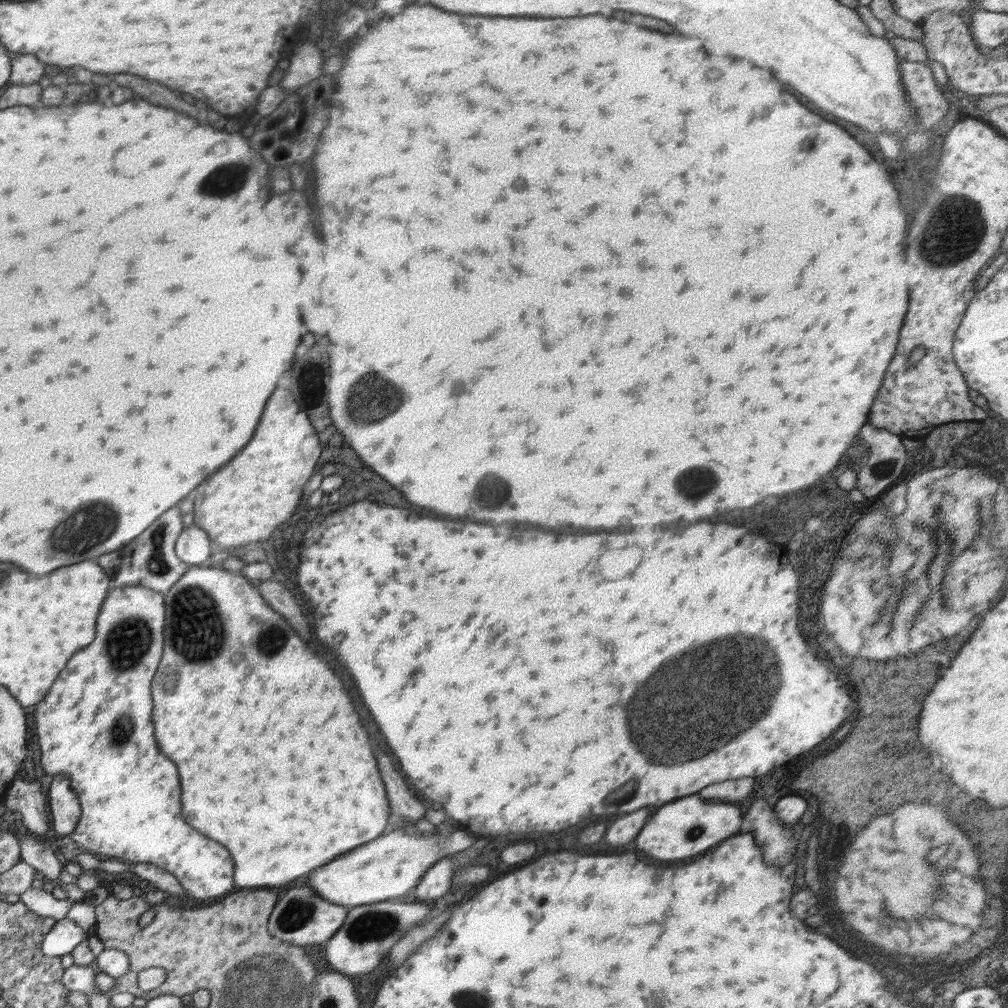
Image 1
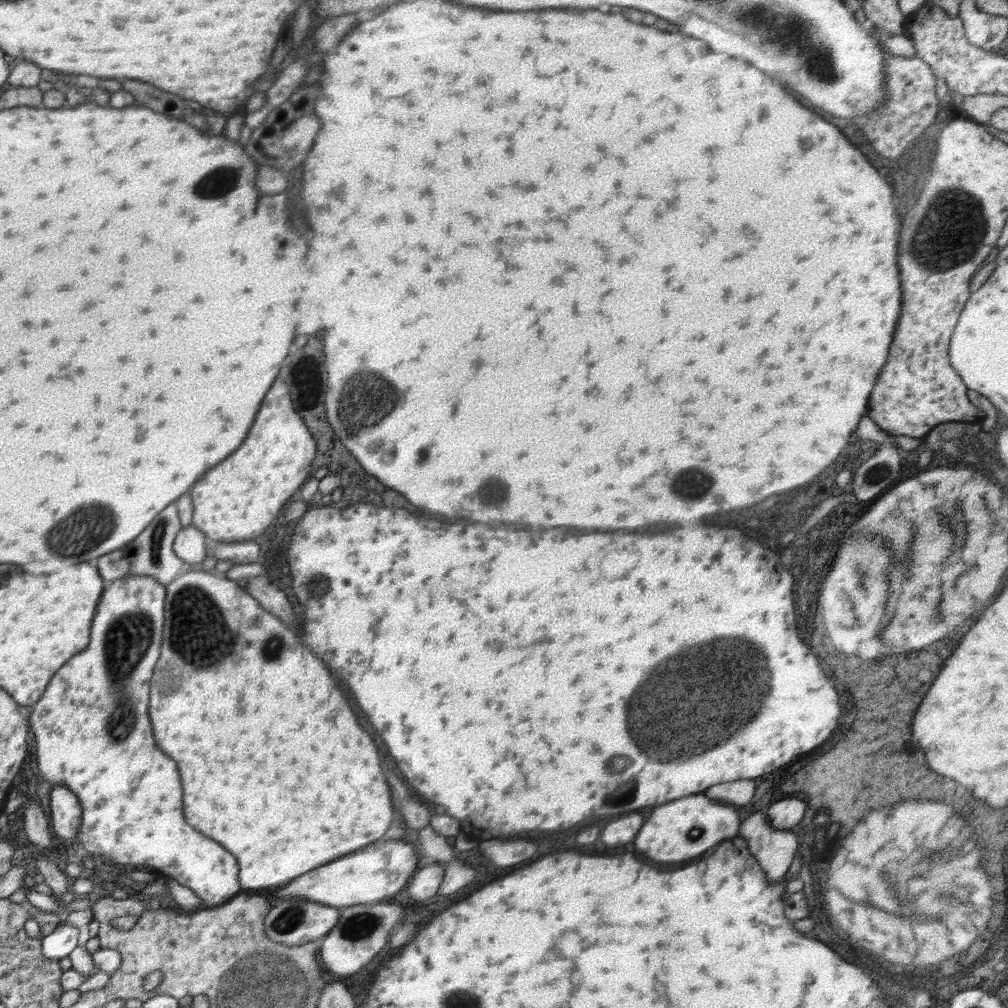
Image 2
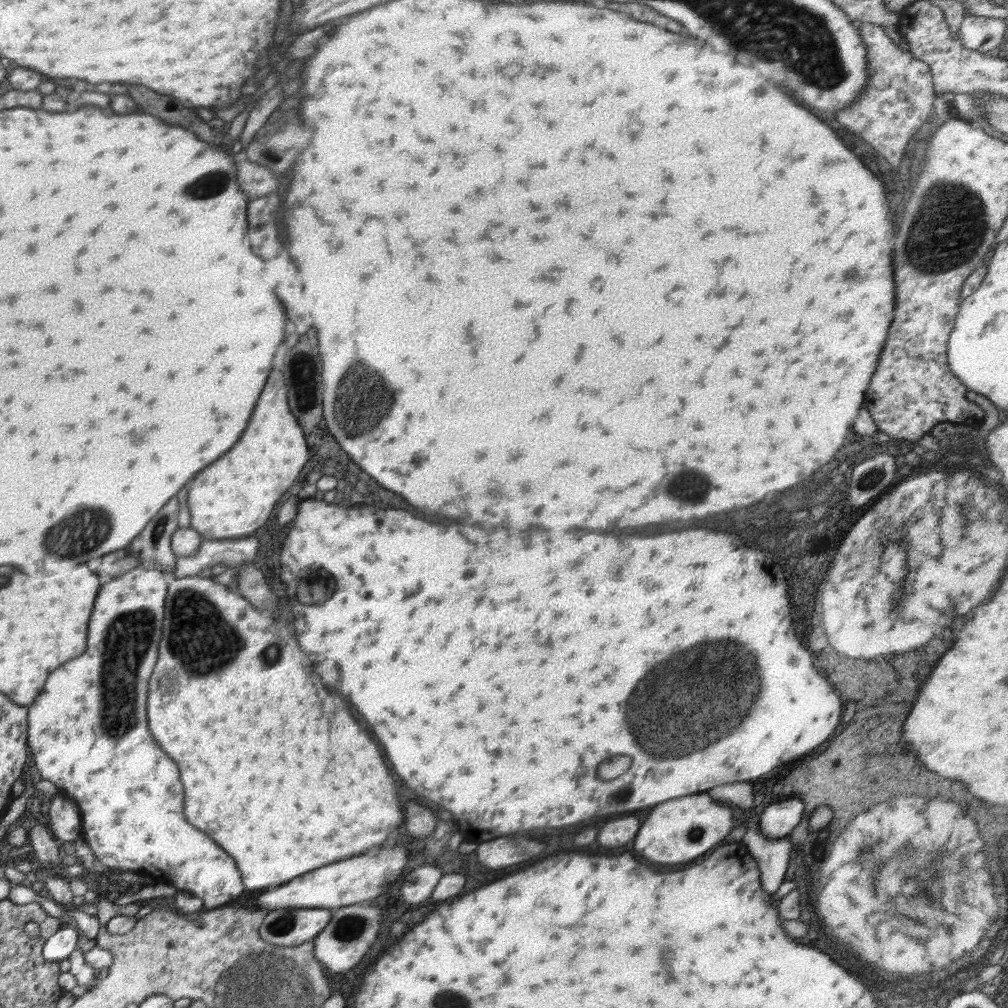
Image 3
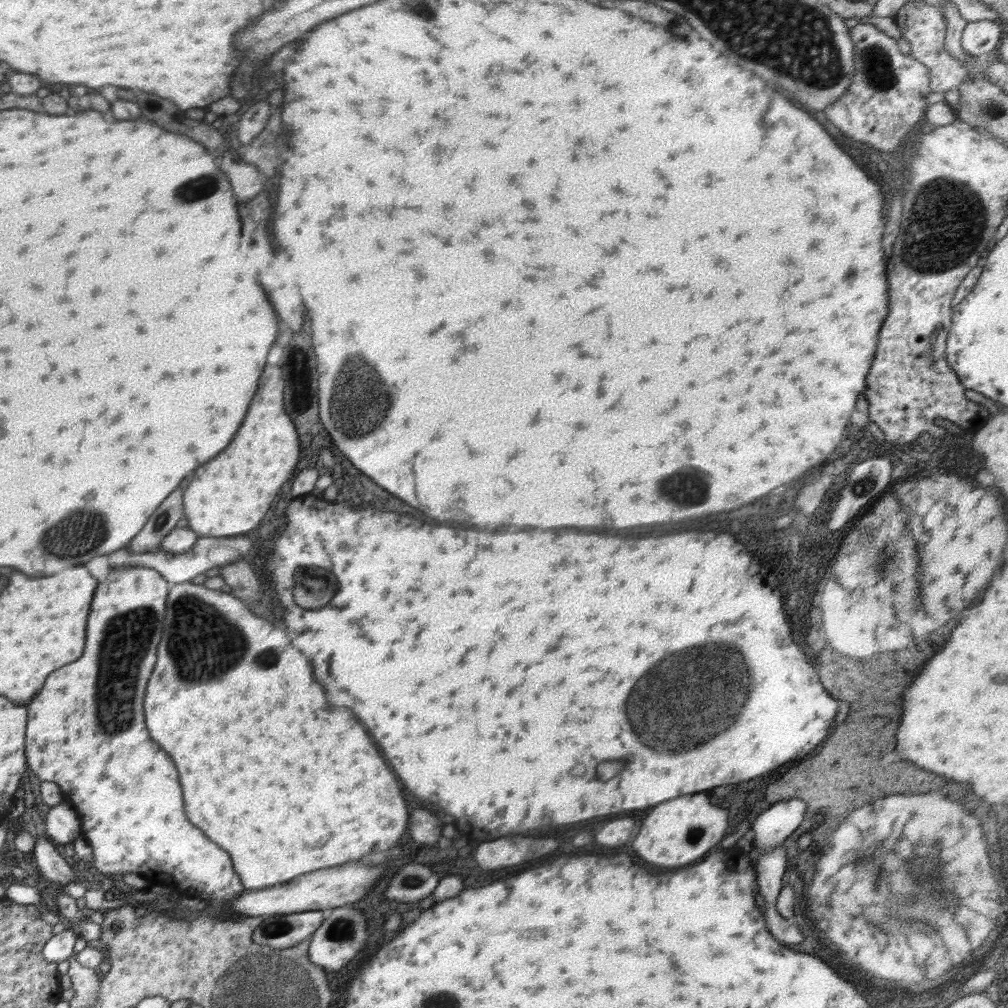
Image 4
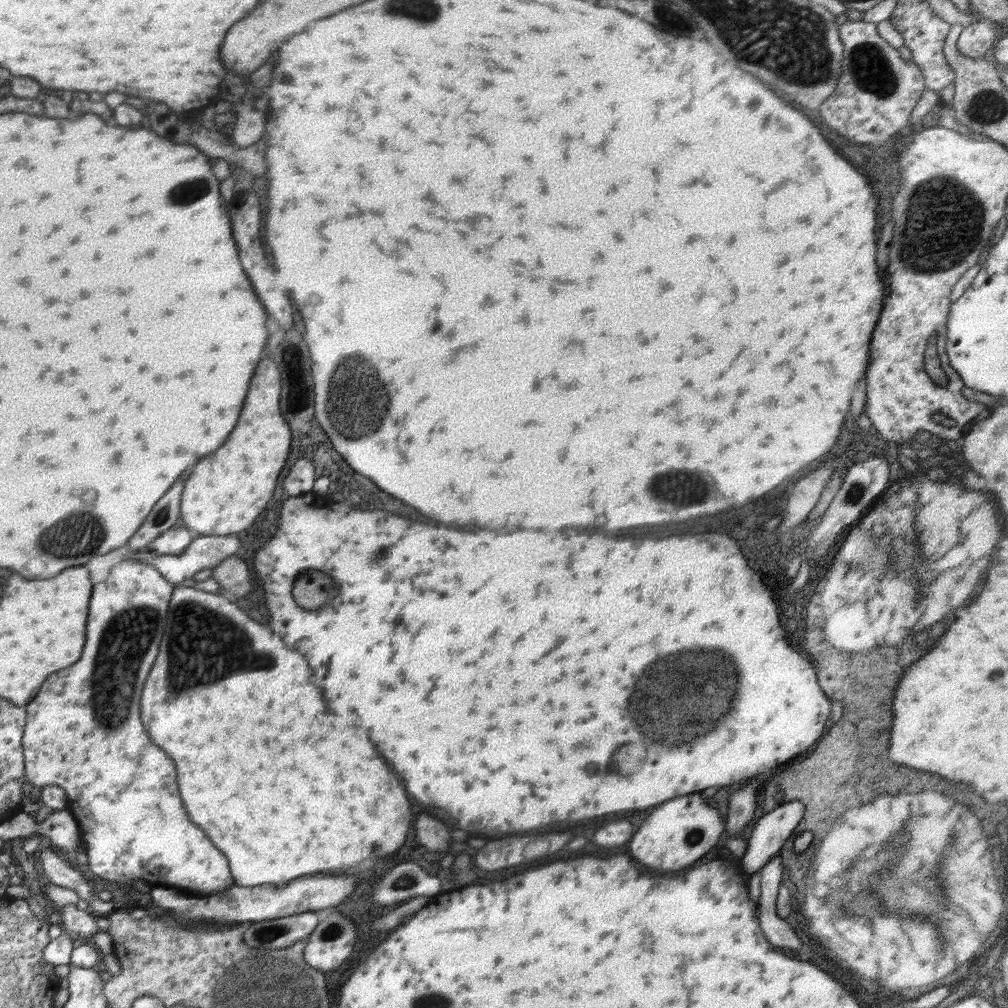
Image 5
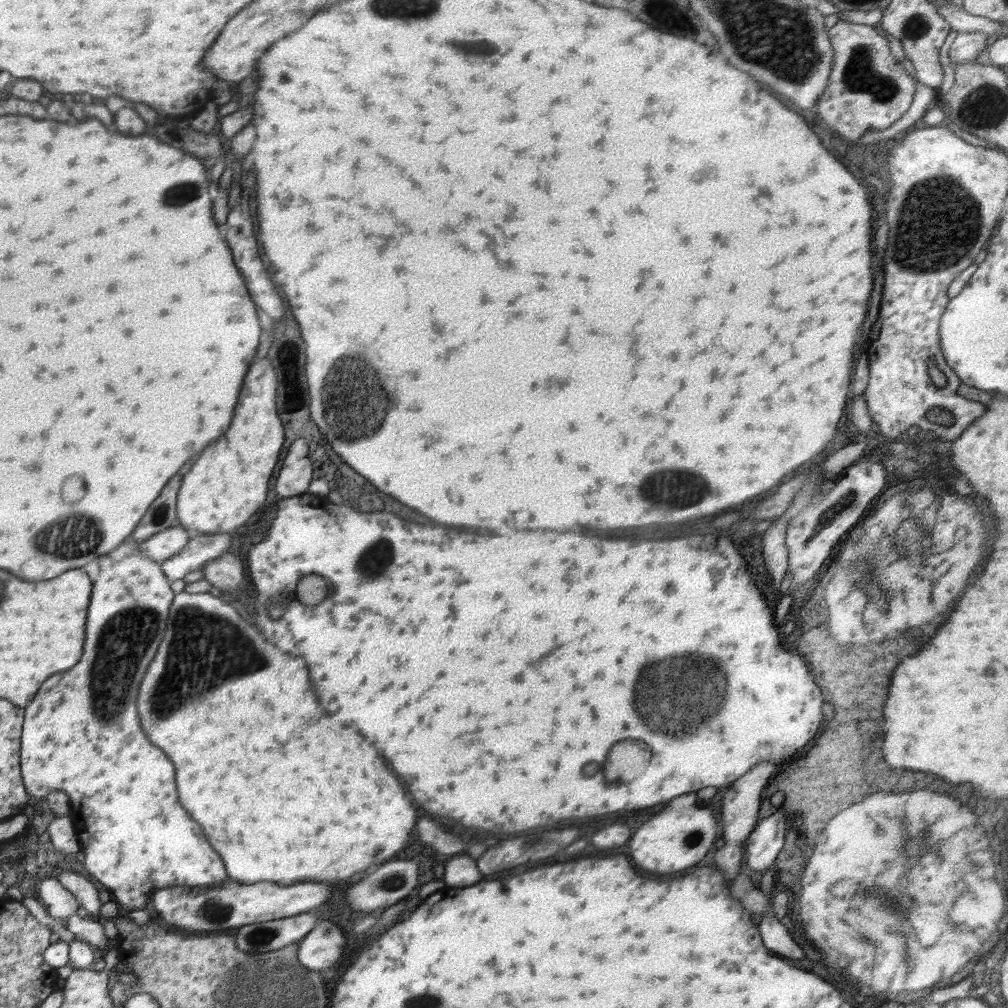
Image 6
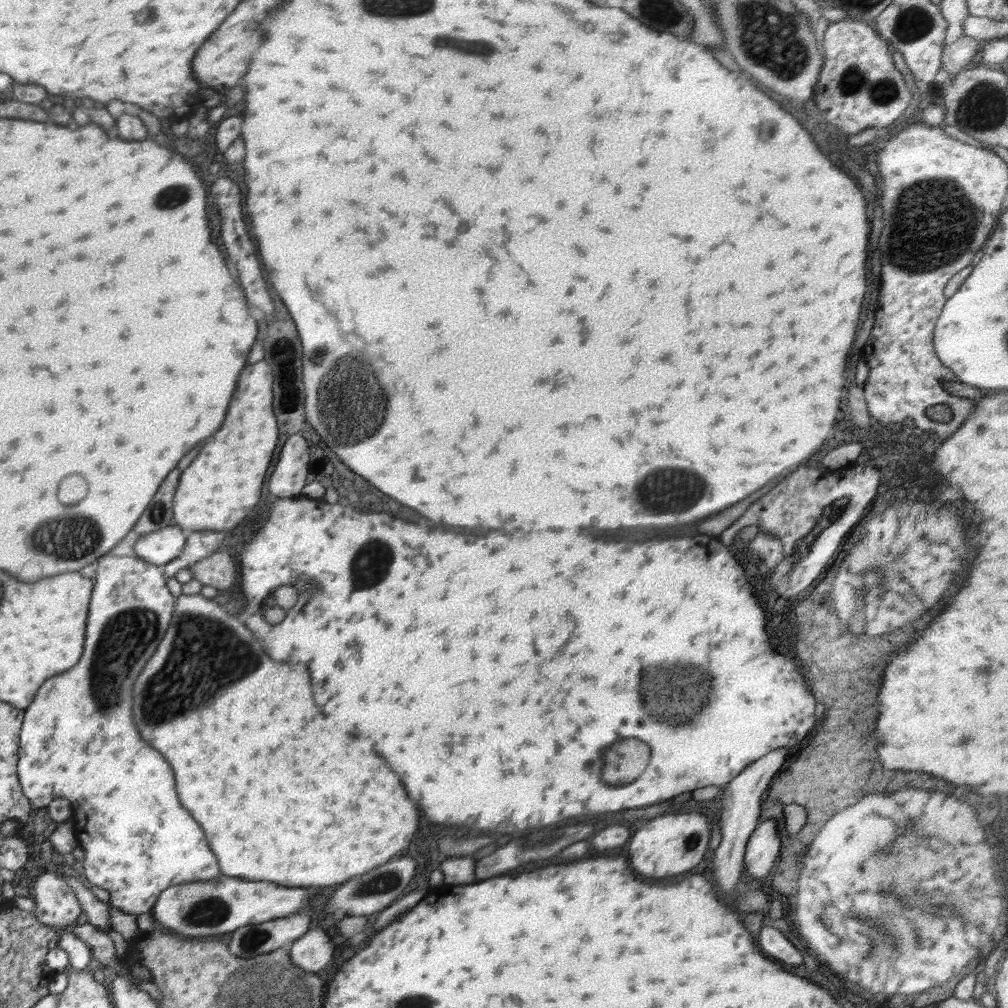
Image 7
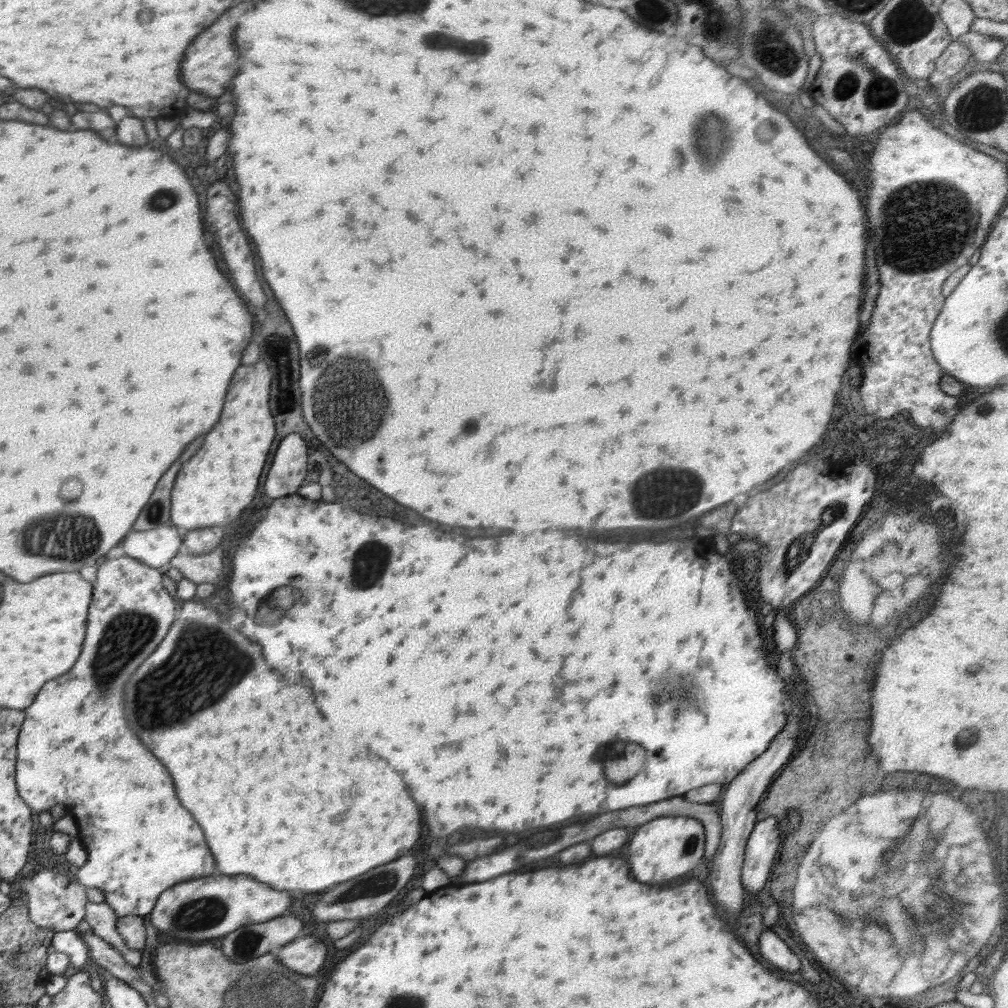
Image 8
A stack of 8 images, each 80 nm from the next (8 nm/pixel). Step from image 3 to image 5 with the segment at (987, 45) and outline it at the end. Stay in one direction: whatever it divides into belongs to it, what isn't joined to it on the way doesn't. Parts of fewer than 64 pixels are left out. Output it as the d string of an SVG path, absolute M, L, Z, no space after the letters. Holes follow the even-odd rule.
M987 20L966 26L957 38L957 49L970 58L982 58L994 45L997 30L998 26Z

